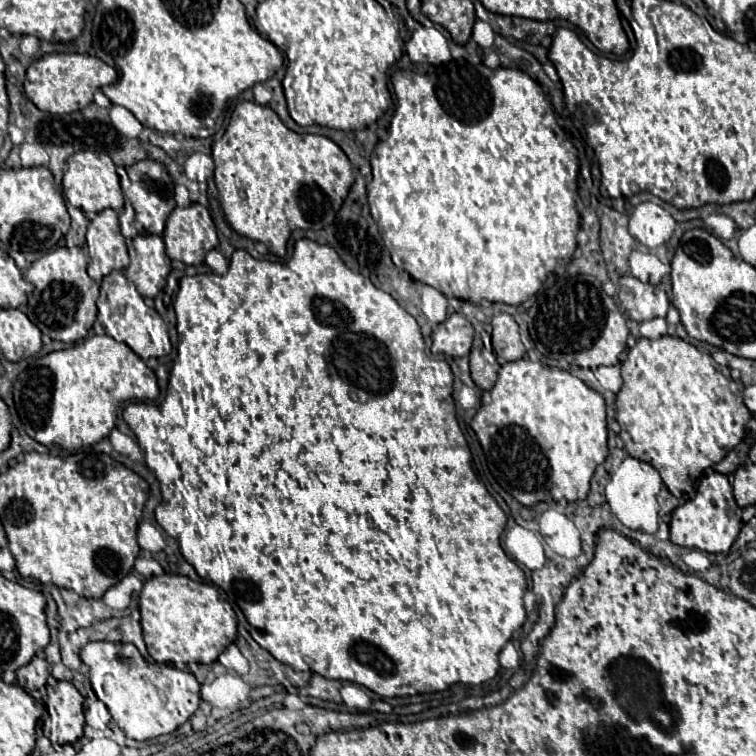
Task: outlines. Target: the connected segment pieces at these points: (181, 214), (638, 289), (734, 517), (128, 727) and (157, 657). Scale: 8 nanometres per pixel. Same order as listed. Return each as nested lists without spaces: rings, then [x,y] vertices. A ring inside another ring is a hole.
[[[199,203],[175,208],[167,218],[163,242],[167,256],[191,266],[205,262],[205,254],[219,245],[217,229],[209,209]]]
[[[631,274],[621,276],[619,280],[620,309],[635,322],[645,322],[657,316],[665,316],[669,308],[669,298],[661,288],[653,284],[643,284]]]
[[[711,472],[705,476],[697,488],[697,496],[683,506],[673,510],[673,520],[669,524],[669,538],[673,544],[719,554],[719,552],[729,552],[731,544],[735,542],[743,520],[741,520],[741,508],[737,506],[733,498],[733,488],[727,480],[725,474],[721,472]]]
[[[91,642],[83,646],[81,660],[89,668],[87,676],[93,692],[107,704],[113,720],[127,738],[143,742],[169,734],[185,724],[201,704],[199,682],[191,672],[149,662],[129,642]]]
[[[161,574],[147,578],[139,594],[139,612],[147,652],[155,662],[203,662],[213,664],[237,636],[237,618],[219,590],[205,582],[195,582],[181,574]]]

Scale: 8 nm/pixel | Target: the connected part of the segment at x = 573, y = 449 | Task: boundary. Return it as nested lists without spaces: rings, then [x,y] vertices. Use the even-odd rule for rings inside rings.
[[[529,358],[505,362],[501,366],[497,382],[491,390],[491,402],[479,408],[471,420],[471,428],[483,446],[487,466],[495,480],[523,506],[533,506],[547,500],[585,500],[595,468],[607,458],[603,396],[567,370],[531,362]]]

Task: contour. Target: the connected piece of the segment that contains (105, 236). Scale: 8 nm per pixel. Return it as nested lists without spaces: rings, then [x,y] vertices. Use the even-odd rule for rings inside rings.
[[[111,208],[99,212],[89,222],[87,246],[91,255],[87,273],[97,283],[102,281],[107,272],[125,270],[129,266],[125,238],[119,230],[119,216]]]

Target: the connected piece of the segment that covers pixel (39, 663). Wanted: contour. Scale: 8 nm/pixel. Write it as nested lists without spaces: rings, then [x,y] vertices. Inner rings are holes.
[[[39,654],[39,656],[33,656],[25,666],[21,666],[17,670],[17,684],[31,692],[31,690],[37,690],[37,688],[43,688],[47,684],[47,678],[51,674],[51,666],[49,662]]]

